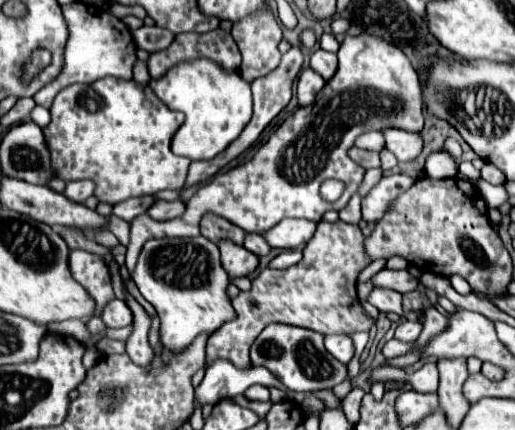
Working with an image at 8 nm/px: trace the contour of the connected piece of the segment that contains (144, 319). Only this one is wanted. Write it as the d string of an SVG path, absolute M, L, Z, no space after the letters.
M124 287L124 299L126 305L130 307L132 315L134 315L134 323L132 323L132 333L126 341L126 353L130 355L130 359L134 359L136 365L148 365L152 361L152 347L148 343L148 331L150 331L150 315L144 311L144 307L128 293L128 289Z

